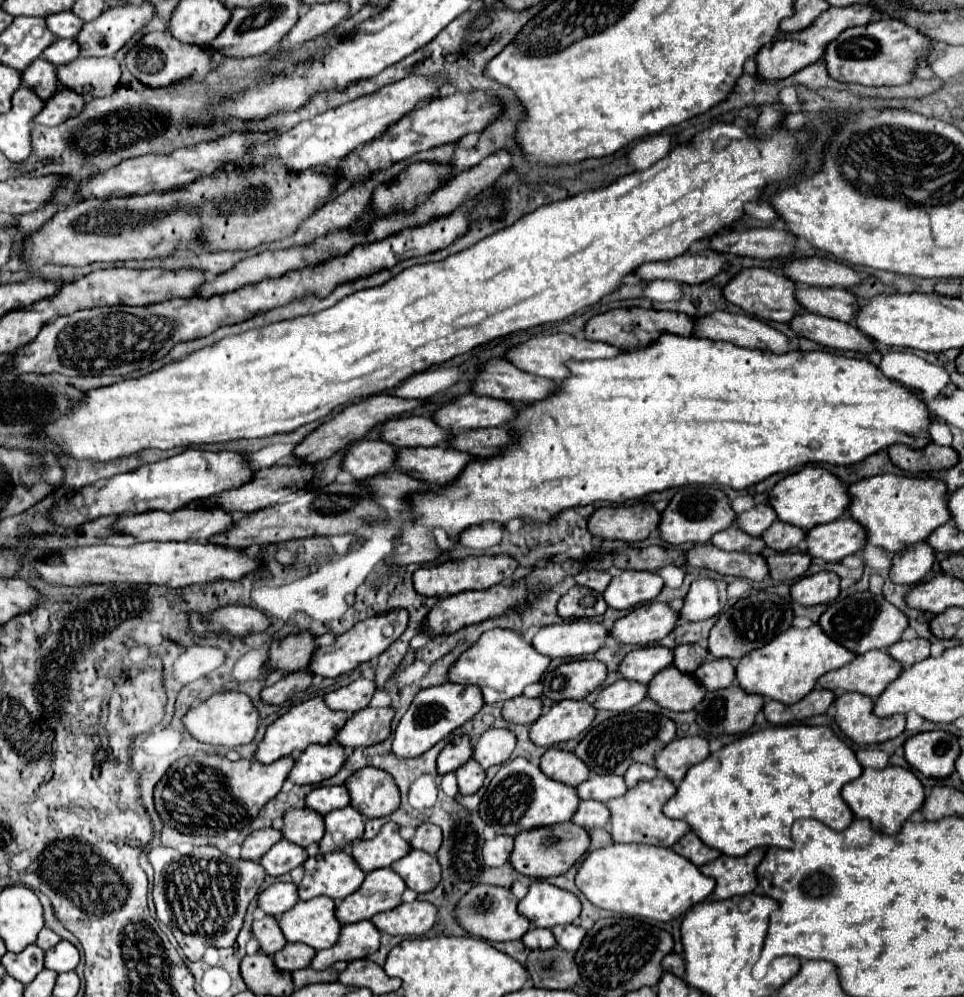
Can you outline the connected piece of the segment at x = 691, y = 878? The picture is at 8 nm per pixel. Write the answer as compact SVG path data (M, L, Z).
M609 845L591 851L581 863L575 885L599 909L645 917L655 921L671 921L683 915L691 905L709 897L715 887L713 879L699 875L687 859L675 855L671 849L655 845Z

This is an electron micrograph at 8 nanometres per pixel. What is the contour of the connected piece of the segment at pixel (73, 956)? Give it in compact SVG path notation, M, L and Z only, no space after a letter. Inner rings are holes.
M59 941L53 949L45 951L45 967L55 973L73 971L79 963L79 951L69 941Z

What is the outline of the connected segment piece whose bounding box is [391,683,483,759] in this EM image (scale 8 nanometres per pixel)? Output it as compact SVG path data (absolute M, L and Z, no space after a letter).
M443 683L431 689L423 689L415 695L407 713L401 717L395 735L393 735L393 755L399 759L413 759L429 751L441 739L445 739L451 731L461 727L473 715L477 715L483 707L483 695L479 695L479 687L463 687Z

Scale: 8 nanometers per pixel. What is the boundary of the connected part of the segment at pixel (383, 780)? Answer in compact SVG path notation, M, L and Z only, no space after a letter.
M365 767L347 779L345 783L351 807L357 809L363 817L387 817L399 807L399 789L391 783L391 775L375 771L375 767Z

